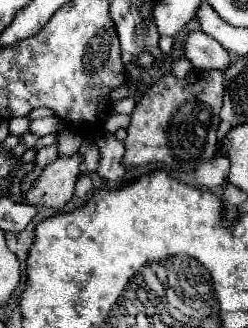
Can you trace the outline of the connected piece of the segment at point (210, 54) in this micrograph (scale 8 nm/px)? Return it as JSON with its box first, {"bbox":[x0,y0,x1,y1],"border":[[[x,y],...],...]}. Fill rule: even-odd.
{"bbox":[186,32,230,70],"border":[[[190,32],[186,38],[186,58],[200,70],[226,70],[230,54],[204,32]]]}

